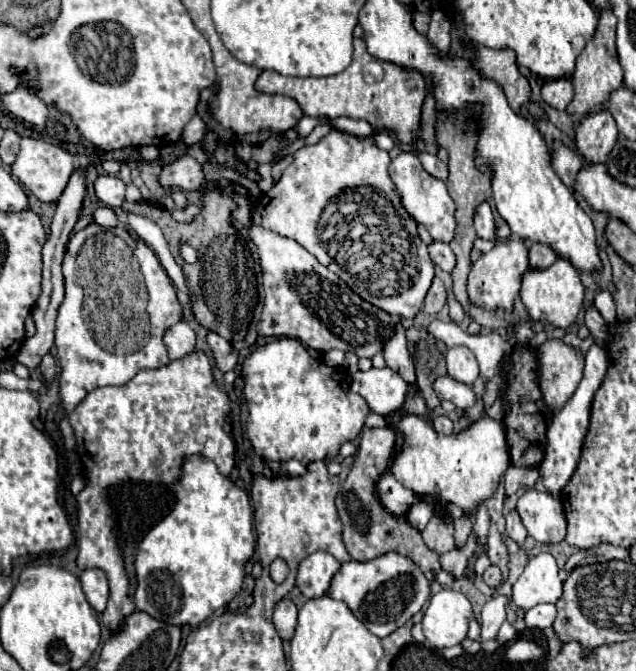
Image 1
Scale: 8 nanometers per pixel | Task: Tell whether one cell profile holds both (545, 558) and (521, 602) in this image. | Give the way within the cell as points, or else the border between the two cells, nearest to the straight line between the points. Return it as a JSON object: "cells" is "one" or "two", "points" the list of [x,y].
{"cells":"one","points":[[534,581]]}

